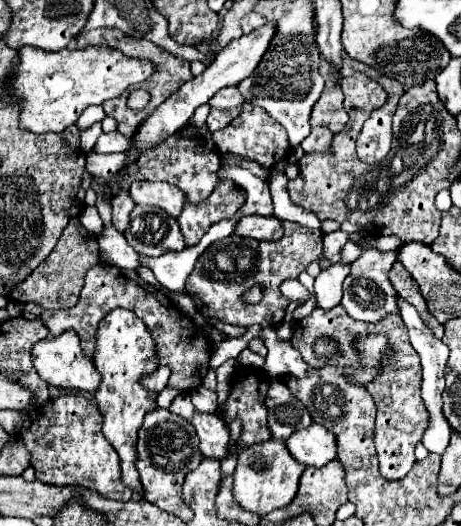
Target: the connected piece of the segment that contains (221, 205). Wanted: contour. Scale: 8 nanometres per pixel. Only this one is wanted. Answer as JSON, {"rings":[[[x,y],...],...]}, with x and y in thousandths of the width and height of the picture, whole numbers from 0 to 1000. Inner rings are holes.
{"rings":[[[475,340],[475,352],[449,375],[449,382],[436,386],[406,382],[393,409],[384,413],[397,435],[401,470],[427,466],[462,424],[505,413],[527,394],[531,375],[536,367],[510,344]]]}

